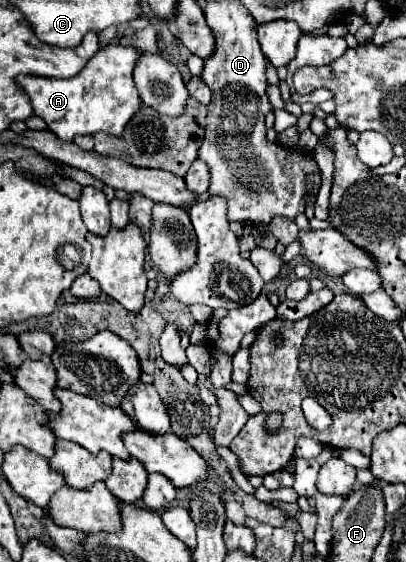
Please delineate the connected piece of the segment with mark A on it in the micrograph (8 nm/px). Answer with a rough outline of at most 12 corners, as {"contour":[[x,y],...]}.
{"contour":[[102,47],[68,79],[18,75],[64,141],[120,135],[140,109],[140,51]]}

